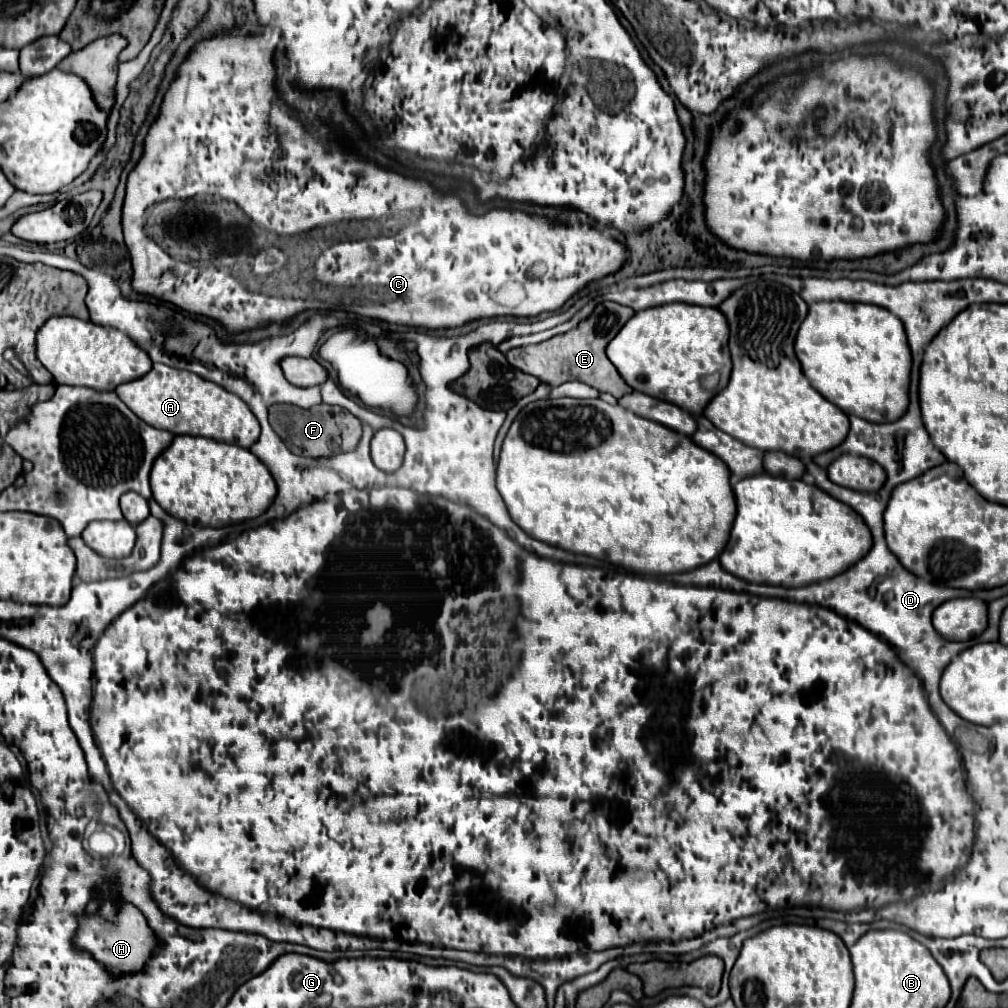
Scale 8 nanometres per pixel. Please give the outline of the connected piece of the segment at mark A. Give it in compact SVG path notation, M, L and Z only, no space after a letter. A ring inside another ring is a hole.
M154 363L148 375L118 385L116 393L142 421L154 425L156 429L166 429L174 435L206 437L222 443L236 443L244 449L250 449L260 437L258 419L248 409L248 405L240 401L238 395L190 371Z

